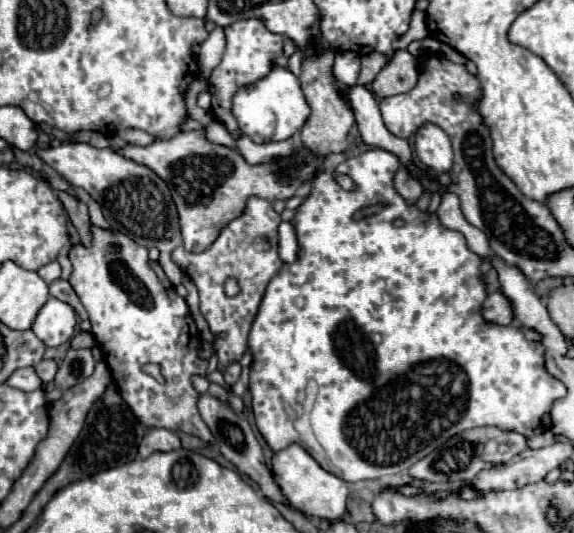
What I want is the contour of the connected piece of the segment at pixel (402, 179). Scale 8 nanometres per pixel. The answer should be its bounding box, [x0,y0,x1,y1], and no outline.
[394,165,422,203]

